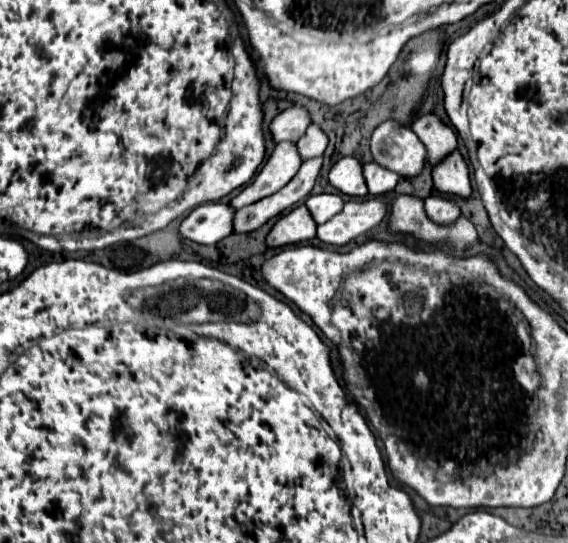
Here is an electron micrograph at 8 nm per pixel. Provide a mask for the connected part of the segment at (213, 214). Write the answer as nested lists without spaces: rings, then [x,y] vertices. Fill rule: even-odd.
[[[206,203],[196,207],[180,223],[180,235],[194,243],[214,245],[232,233],[234,209],[226,203]]]

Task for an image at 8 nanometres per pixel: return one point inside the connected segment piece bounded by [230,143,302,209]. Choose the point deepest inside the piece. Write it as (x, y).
(284, 162)

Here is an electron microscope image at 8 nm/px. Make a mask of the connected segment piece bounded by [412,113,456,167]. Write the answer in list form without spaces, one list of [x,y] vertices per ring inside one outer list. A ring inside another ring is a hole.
[[[432,113],[416,119],[412,123],[412,131],[428,149],[430,167],[438,165],[444,157],[448,157],[448,153],[456,151],[456,135]]]

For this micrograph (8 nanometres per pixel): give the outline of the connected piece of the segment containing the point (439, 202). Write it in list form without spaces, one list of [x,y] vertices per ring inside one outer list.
[[[432,195],[424,201],[424,209],[432,221],[438,225],[452,225],[460,217],[460,209],[454,201],[444,199],[440,195]]]

